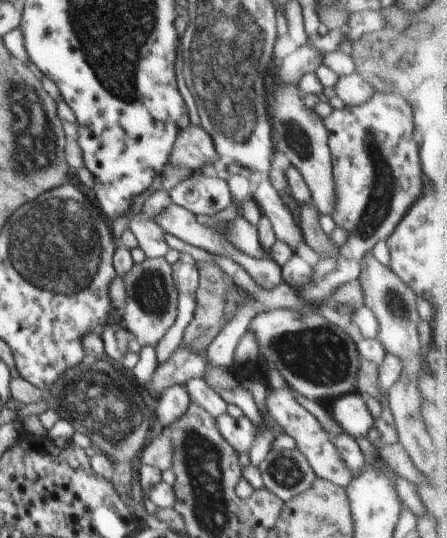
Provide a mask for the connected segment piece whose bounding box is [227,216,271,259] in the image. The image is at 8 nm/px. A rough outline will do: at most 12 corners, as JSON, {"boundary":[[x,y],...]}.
{"boundary":[[238,216],[228,222],[228,240],[250,257],[271,259],[261,250],[257,226]]}

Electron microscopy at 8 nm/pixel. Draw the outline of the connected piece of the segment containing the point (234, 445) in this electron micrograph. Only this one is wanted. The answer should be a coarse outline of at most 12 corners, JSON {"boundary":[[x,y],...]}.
{"boundary":[[227,413],[217,428],[238,454],[249,454],[258,437],[248,419]]}

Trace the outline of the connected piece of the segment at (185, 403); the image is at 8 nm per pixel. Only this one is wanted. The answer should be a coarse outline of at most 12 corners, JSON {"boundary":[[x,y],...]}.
{"boundary":[[184,385],[159,396],[155,429],[168,429],[191,402]]}

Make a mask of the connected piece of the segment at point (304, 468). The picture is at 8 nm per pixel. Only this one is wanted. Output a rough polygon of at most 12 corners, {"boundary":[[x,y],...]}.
{"boundary":[[296,448],[270,450],[257,468],[283,502],[318,478]]}

